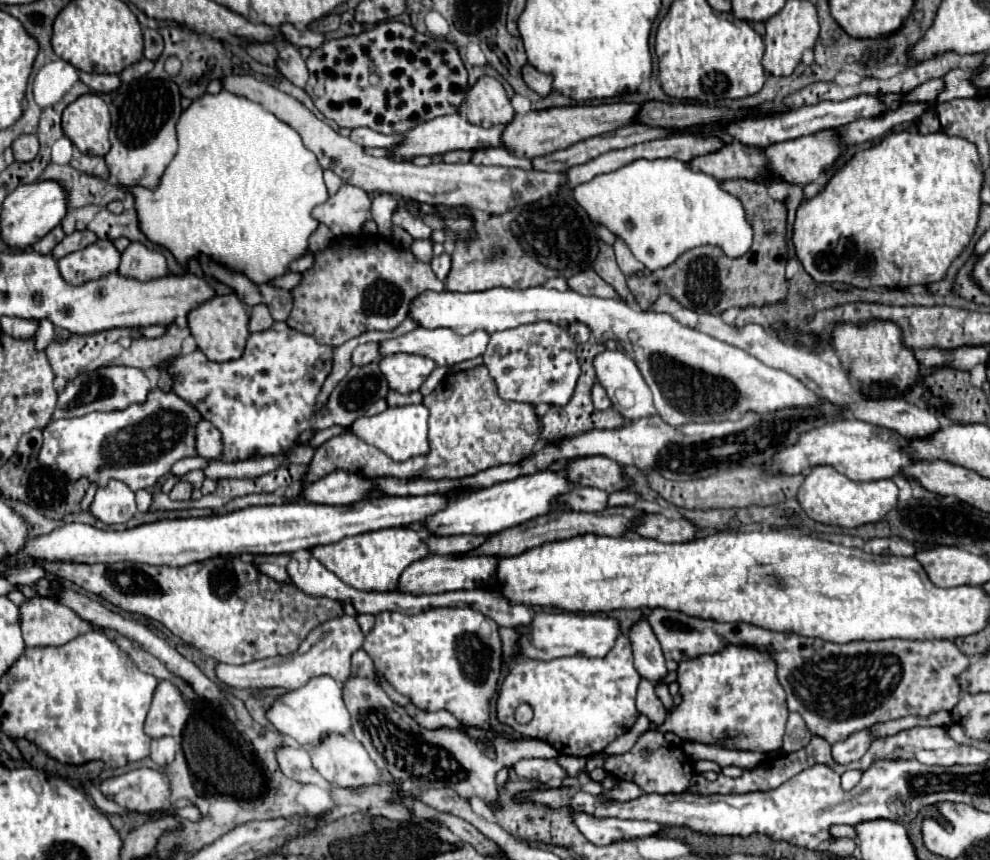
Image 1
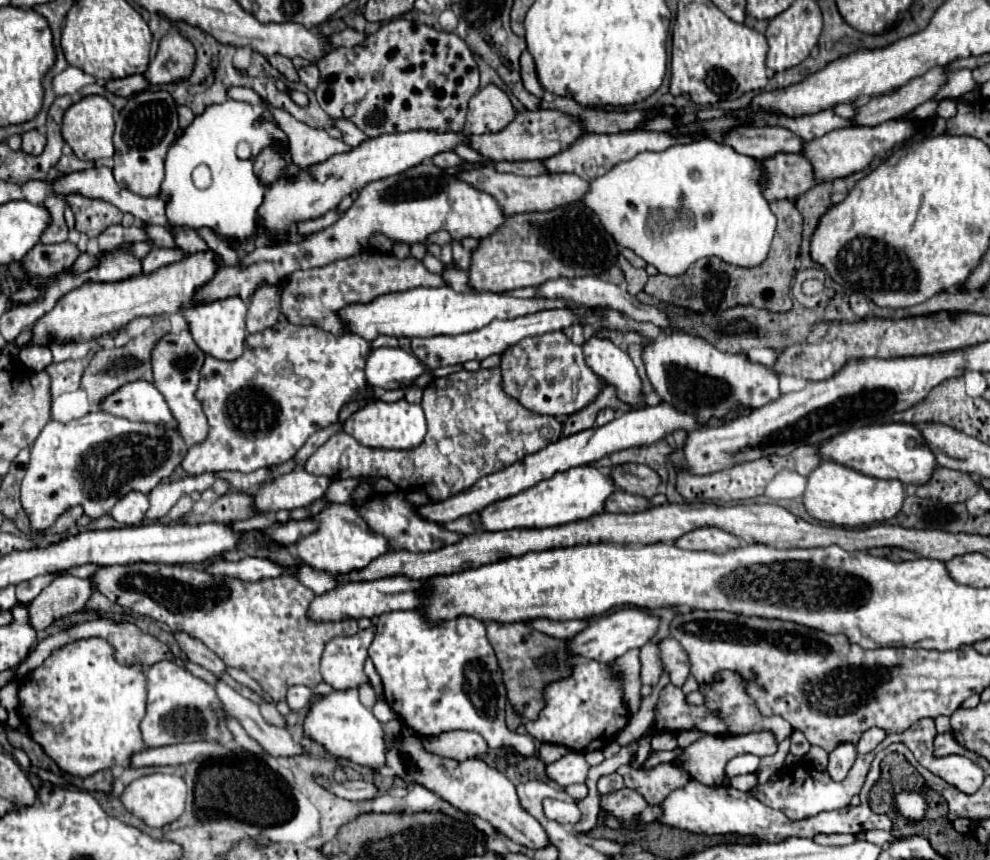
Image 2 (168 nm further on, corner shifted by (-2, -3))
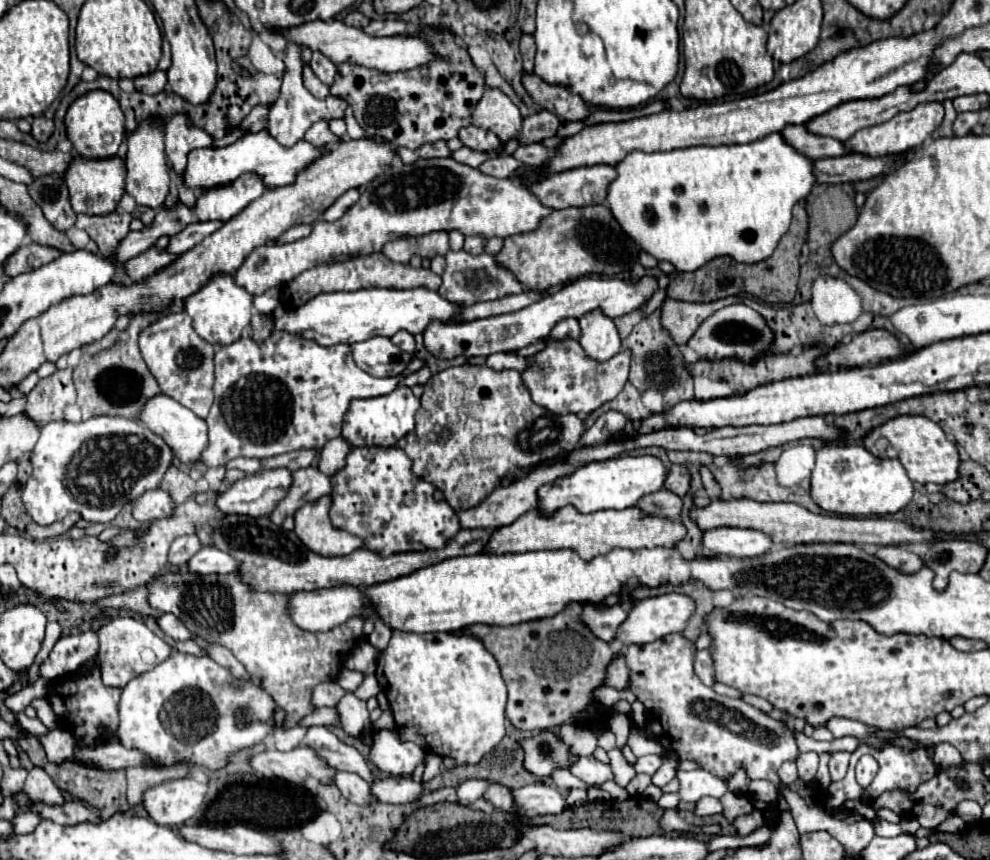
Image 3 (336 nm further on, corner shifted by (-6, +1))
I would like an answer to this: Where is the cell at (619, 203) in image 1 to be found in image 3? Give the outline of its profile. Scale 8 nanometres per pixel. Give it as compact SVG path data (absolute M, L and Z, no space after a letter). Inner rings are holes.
M771 133L771 137L763 137L759 141L751 141L747 145L717 145L717 147L685 147L685 149L673 149L673 151L659 151L659 153L643 153L643 151L633 151L625 157L625 161L615 165L617 177L609 183L607 187L607 205L617 219L619 227L649 255L653 255L659 261L669 261L677 271L695 271L713 257L729 255L739 263L759 263L771 257L775 251L779 239L785 235L791 223L791 209L797 201L805 199L811 187L815 185L815 177L811 173L811 159L805 155L799 155L795 149L783 143L779 133Z

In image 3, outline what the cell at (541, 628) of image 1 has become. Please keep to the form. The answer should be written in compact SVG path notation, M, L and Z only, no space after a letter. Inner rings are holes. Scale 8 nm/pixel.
M669 593L669 595L659 595L659 597L651 597L651 599L643 599L637 601L629 613L627 619L619 625L615 639L621 641L625 647L629 645L643 645L643 643L651 643L663 635L669 633L677 633L683 631L685 623L689 621L693 613L693 601L685 595L677 595L677 593Z

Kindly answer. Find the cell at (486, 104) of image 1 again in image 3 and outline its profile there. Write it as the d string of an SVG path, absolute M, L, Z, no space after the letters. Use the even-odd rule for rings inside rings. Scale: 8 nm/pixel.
M487 87L473 111L473 125L493 131L501 141L509 141L519 131L523 117L517 105L499 89Z

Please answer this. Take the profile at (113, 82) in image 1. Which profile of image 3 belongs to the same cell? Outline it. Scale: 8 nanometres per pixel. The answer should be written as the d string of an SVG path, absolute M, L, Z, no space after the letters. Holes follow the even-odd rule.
M157 69L157 71L151 71L151 73L147 73L147 75L141 75L141 77L135 77L135 79L133 79L135 89L141 91L141 93L149 93L149 95L163 91L165 83L167 83L167 75L165 75L163 71L159 71L159 69Z

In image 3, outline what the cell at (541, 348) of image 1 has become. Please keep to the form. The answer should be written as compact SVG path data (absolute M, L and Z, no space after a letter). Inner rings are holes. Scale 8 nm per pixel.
M547 339L545 349L533 353L527 357L527 367L521 371L523 385L527 387L531 399L555 413L555 415L589 415L603 403L615 399L623 385L627 383L631 365L631 351L623 349L619 355L615 355L611 361L593 361L585 355L583 347L575 339Z

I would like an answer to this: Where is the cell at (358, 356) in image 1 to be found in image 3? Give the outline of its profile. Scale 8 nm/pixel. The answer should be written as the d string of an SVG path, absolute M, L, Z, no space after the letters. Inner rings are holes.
M397 333L397 335L393 335L393 337L391 337L391 341L393 341L395 345L399 345L403 351L413 353L413 349L415 349L413 335L409 335L409 333Z

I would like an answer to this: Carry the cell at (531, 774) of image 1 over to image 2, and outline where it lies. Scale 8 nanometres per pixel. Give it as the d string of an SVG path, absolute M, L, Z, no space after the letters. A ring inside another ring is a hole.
M569 753L559 761L547 765L547 775L553 781L557 781L561 787L567 787L573 783L585 783L587 771L589 767L583 753Z

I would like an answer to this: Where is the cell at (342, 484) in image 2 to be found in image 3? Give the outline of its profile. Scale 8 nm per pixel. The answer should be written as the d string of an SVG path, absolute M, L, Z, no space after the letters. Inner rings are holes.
M317 467L297 469L295 471L295 489L291 489L291 497L287 497L287 501L283 501L283 505L279 505L279 509L275 509L271 521L275 521L275 525L281 525L287 515L293 515L299 507L303 507L305 503L317 501L323 495L331 495L331 479L323 473L319 473Z

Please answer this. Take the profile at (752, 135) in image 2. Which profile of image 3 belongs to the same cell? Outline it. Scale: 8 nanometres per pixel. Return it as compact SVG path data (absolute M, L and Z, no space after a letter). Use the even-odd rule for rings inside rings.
M787 125L787 129L781 131L781 137L787 145L791 145L797 153L803 153L809 159L823 159L823 157L839 157L847 155L843 143L835 141L833 137L823 137L811 133L803 125Z

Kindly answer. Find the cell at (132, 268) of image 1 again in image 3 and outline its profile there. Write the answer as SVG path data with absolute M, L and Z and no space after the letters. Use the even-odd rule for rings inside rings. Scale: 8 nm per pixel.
M205 221L205 223L191 223L187 225L183 231L179 231L177 235L169 237L169 245L167 245L167 253L171 255L181 255L185 251L189 251L191 247L195 247L197 243L201 243L207 235L211 235L213 231L217 231L223 223L221 221Z

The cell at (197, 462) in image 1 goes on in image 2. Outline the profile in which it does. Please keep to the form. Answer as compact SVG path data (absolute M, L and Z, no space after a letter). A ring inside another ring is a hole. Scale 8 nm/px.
M279 321L261 333L249 335L245 339L243 353L237 359L219 361L207 355L201 369L197 399L203 403L203 411L209 421L209 433L205 441L193 445L187 451L181 463L183 469L189 475L215 471L251 473L255 469L293 459L309 435L339 421L339 413L347 401L375 393L363 373L363 361L367 357L369 345L371 343L351 333L335 337L333 333L323 333L323 329L315 329L313 325L295 327L289 321Z

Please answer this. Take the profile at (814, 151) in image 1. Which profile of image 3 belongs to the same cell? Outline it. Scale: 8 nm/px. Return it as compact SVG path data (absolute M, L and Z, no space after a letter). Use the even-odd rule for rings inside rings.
M919 103L913 111L907 113L897 113L891 121L883 125L873 125L871 129L859 129L853 137L843 141L843 147L849 153L865 155L865 157L887 157L887 155L897 155L905 153L911 149L921 147L925 141L931 139L931 133L939 127L943 121L943 105L941 103Z

